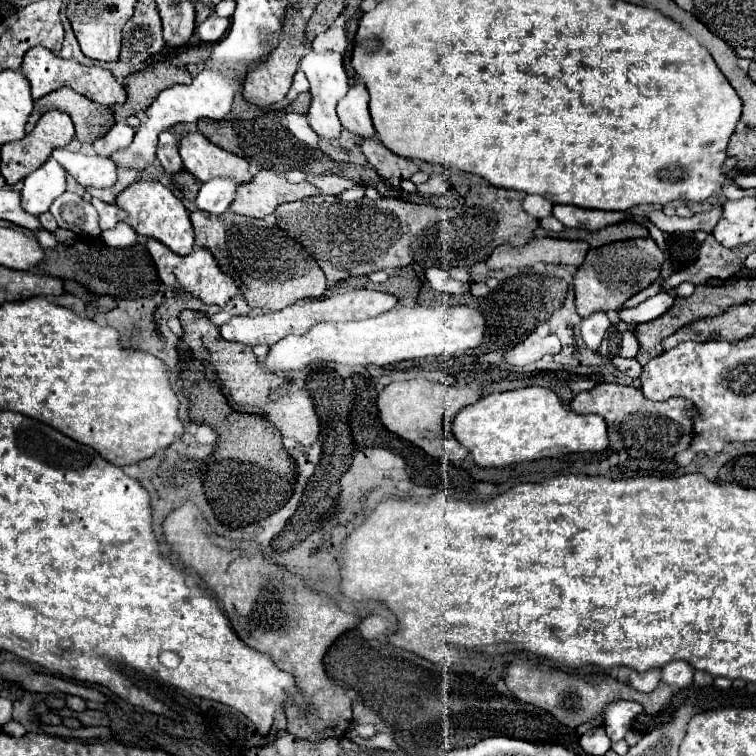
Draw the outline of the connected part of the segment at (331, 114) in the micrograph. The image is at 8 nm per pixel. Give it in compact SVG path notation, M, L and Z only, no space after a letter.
M310 52L300 60L300 70L306 74L306 78L310 80L310 94L312 94L312 104L308 110L308 122L312 126L312 130L328 140L338 138L340 134L340 120L336 116L336 104L338 100L342 100L348 92L348 76L344 72L344 64L342 64L342 54L338 52Z

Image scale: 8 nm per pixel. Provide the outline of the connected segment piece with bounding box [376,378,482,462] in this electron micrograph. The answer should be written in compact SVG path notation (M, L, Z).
M418 378L418 380L406 380L406 382L392 382L378 394L376 402L380 410L380 420L390 432L416 444L430 456L458 462L458 460L464 460L468 452L466 448L462 448L462 444L458 444L458 440L454 440L454 436L448 430L448 422L454 418L456 412L460 412L462 406L468 406L478 398L482 398L480 390L444 386L440 382Z

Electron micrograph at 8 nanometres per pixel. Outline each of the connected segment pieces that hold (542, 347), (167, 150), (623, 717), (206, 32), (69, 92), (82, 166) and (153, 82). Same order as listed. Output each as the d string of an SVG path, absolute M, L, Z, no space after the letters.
M530 334L524 342L516 344L508 354L506 362L514 366L526 366L536 360L540 360L546 354L558 354L560 352L560 340L556 336L544 336L540 338L538 334Z
M168 130L162 132L160 140L158 140L156 158L160 160L162 168L168 174L174 174L174 172L182 170L182 160L180 160L180 154L178 154L178 140L180 140L180 136L174 134L174 132L168 132Z
M616 700L604 708L604 728L612 742L618 742L630 730L630 722L636 714L642 712L642 706L630 700Z
M208 16L202 24L198 24L196 28L196 34L200 36L202 42L218 42L226 30L230 26L230 20L228 18L220 18L220 16Z
M58 88L34 102L34 110L28 118L26 132L30 132L38 122L38 118L48 110L66 112L74 122L76 138L80 142L92 144L94 140L106 136L106 132L110 132L110 126L114 124L114 116L110 108L102 108L100 104L74 92L72 88Z
M56 148L52 158L82 186L106 188L116 182L116 164L108 158L84 152L72 152L66 148Z
M156 66L148 70L134 72L126 78L126 92L128 100L124 104L114 106L114 112L118 118L126 118L130 114L146 110L152 102L154 96L158 96L162 90L174 86L174 84L190 84L192 76L184 68L176 66Z

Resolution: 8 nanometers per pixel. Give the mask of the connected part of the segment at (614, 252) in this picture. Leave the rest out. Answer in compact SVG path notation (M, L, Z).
M650 236L612 242L590 250L584 264L574 274L578 314L588 318L594 312L616 312L628 298L648 288L660 276L664 260L664 252Z

